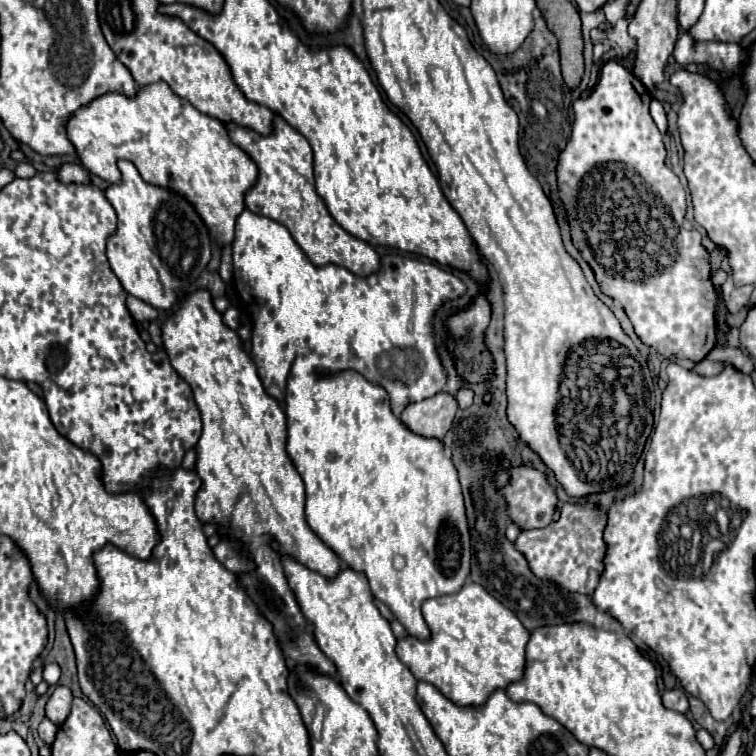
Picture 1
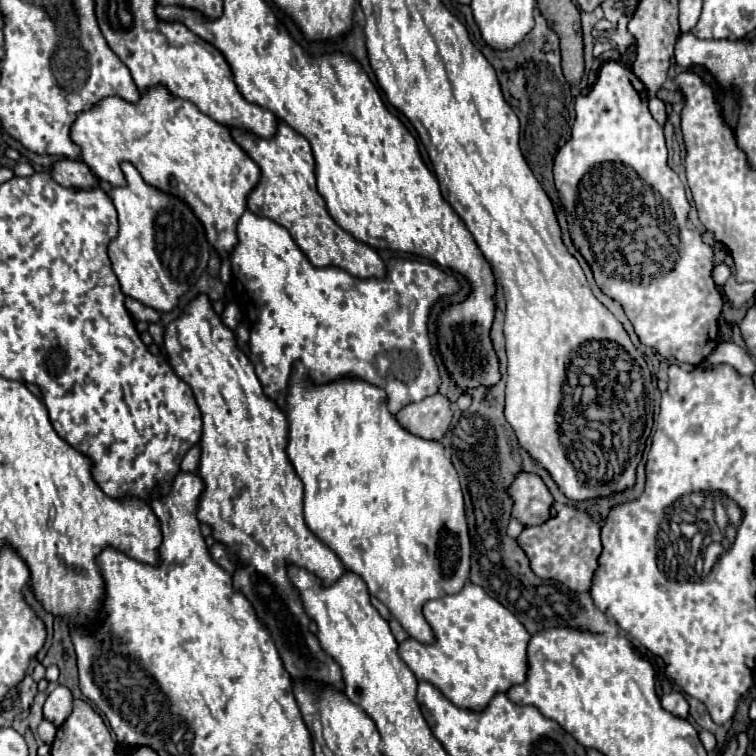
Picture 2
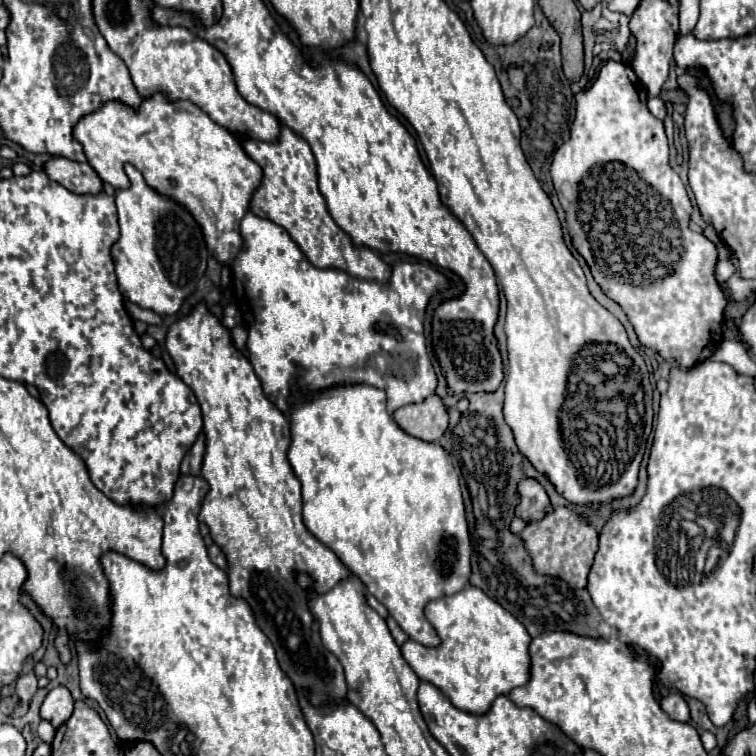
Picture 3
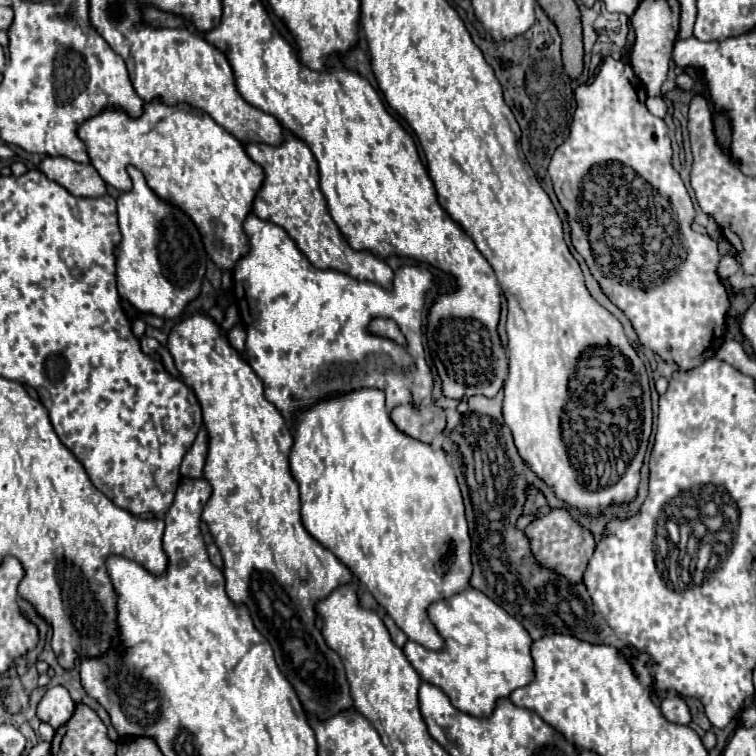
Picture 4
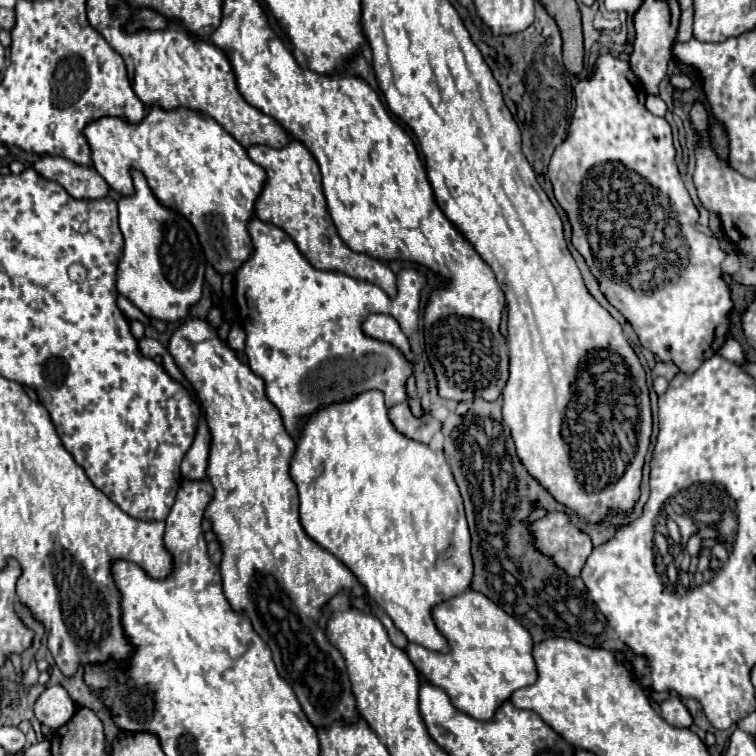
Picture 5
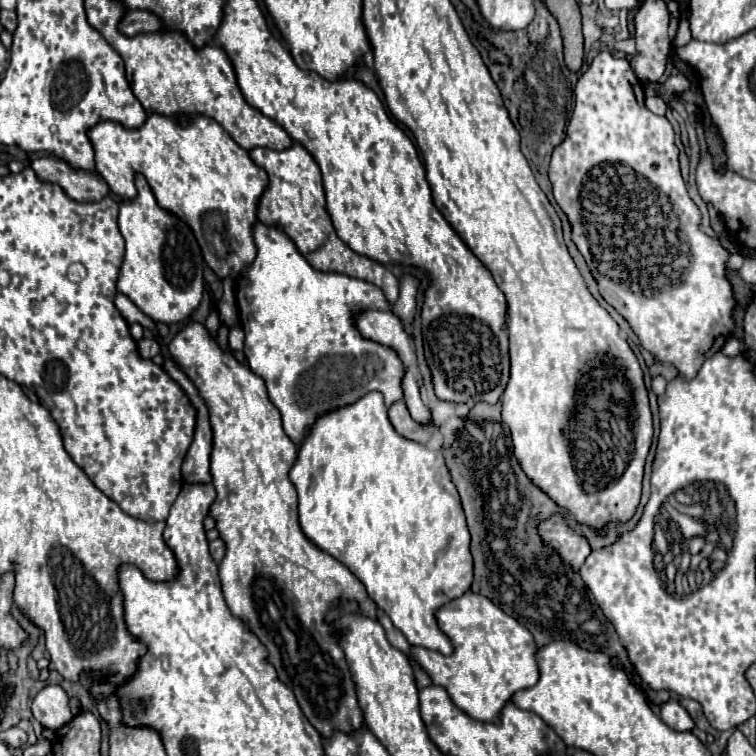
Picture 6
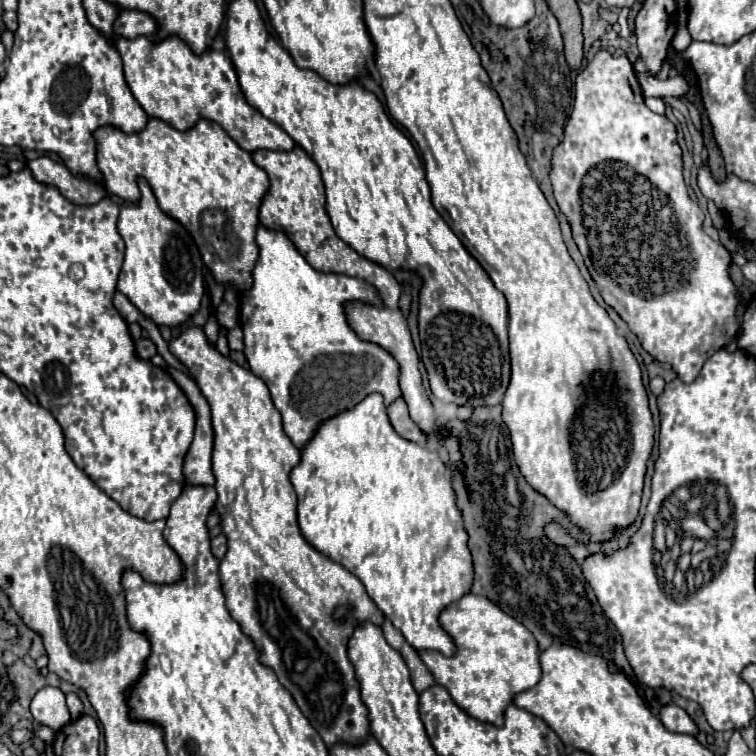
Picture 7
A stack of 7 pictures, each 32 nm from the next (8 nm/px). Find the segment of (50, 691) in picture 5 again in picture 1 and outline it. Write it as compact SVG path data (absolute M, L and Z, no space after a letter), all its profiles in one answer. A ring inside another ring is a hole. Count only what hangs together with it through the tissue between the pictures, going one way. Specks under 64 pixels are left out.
M56 686L48 704L46 704L46 718L50 718L56 726L60 726L72 708L72 692L68 686Z

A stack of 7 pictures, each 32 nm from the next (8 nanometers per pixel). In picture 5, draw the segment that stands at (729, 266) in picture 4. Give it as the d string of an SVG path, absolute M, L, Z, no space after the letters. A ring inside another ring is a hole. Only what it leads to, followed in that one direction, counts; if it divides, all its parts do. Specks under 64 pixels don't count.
M728 254L726 258L724 258L724 262L722 262L722 274L726 276L732 276L732 274L736 274L740 270L740 258L738 258L738 254Z

